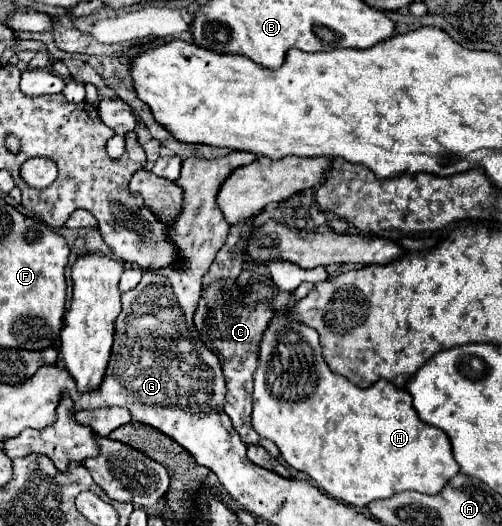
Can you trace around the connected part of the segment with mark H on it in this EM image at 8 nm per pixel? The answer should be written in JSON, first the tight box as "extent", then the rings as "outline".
{"extent":[253,314,459,508],"outline":[[[283,314],[271,320],[261,344],[253,390],[253,428],[261,438],[269,438],[277,444],[289,466],[309,474],[329,496],[357,508],[407,490],[439,494],[443,486],[459,474],[449,436],[441,428],[425,424],[419,418],[407,390],[397,388],[389,380],[379,380],[365,390],[347,382],[325,364],[319,348],[319,334],[305,324],[291,322]]]}

